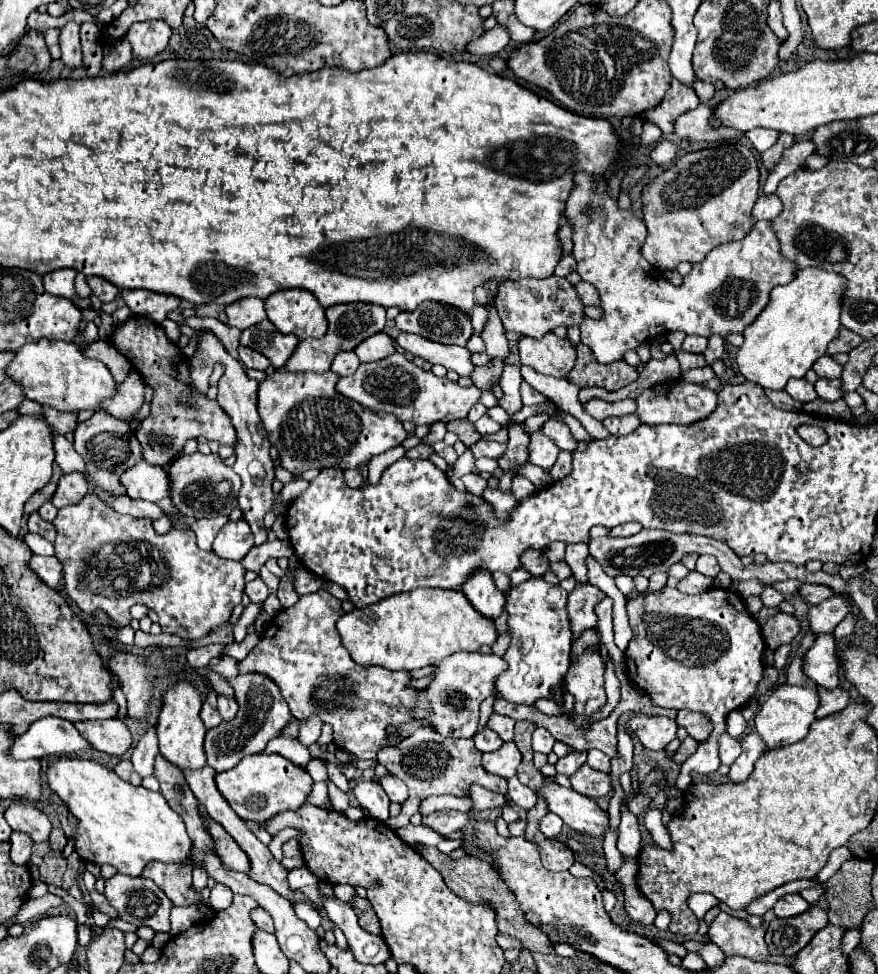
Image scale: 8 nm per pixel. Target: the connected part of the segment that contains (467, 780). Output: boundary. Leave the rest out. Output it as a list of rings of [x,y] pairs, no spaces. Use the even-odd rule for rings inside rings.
[[[425,728],[425,730],[417,730],[413,738],[405,738],[397,746],[385,746],[383,750],[379,750],[377,762],[381,762],[389,772],[393,772],[397,778],[401,778],[407,784],[409,798],[403,802],[399,816],[411,818],[417,812],[419,802],[433,794],[467,796],[473,784],[479,784],[497,794],[505,794],[507,780],[489,774],[481,764],[481,756],[483,752],[475,748],[473,738],[451,738],[439,734],[433,728]]]

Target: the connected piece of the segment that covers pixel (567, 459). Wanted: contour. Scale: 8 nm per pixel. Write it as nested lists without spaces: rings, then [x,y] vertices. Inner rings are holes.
[[[559,452],[559,458],[555,462],[555,466],[549,470],[549,474],[555,480],[563,480],[567,474],[571,474],[571,462],[573,462],[573,452]]]

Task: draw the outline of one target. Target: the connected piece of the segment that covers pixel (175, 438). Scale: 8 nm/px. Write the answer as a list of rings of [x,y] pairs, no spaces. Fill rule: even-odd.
[[[131,316],[125,324],[115,328],[111,342],[123,356],[129,358],[133,368],[143,376],[145,384],[155,388],[155,396],[151,400],[151,416],[147,420],[141,420],[139,428],[135,430],[135,436],[143,446],[145,462],[165,466],[171,458],[175,458],[181,452],[187,440],[199,436],[205,440],[215,440],[221,446],[237,446],[237,434],[231,426],[231,420],[217,402],[207,400],[205,394],[199,394],[189,386],[189,360],[179,350],[179,346],[175,346],[165,336],[159,324],[147,322],[147,318]],[[185,400],[191,400],[193,406],[187,408]]]

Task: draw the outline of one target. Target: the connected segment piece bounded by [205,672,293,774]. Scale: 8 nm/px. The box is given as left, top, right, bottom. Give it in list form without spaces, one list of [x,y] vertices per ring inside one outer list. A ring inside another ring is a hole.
[[[251,672],[251,674],[239,674],[229,682],[235,690],[239,714],[235,716],[235,722],[221,722],[219,726],[215,726],[215,730],[207,730],[207,736],[205,736],[207,766],[211,766],[217,774],[233,768],[243,756],[263,752],[267,742],[279,736],[281,728],[287,726],[293,718],[287,702],[283,700],[279,686],[269,676]]]

